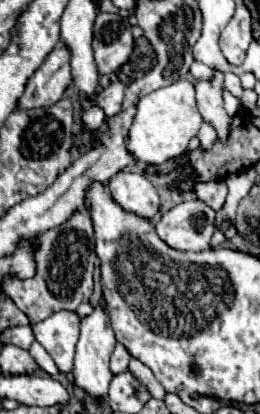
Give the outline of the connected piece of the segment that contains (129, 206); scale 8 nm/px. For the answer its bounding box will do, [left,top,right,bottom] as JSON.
[108,171,158,219]

